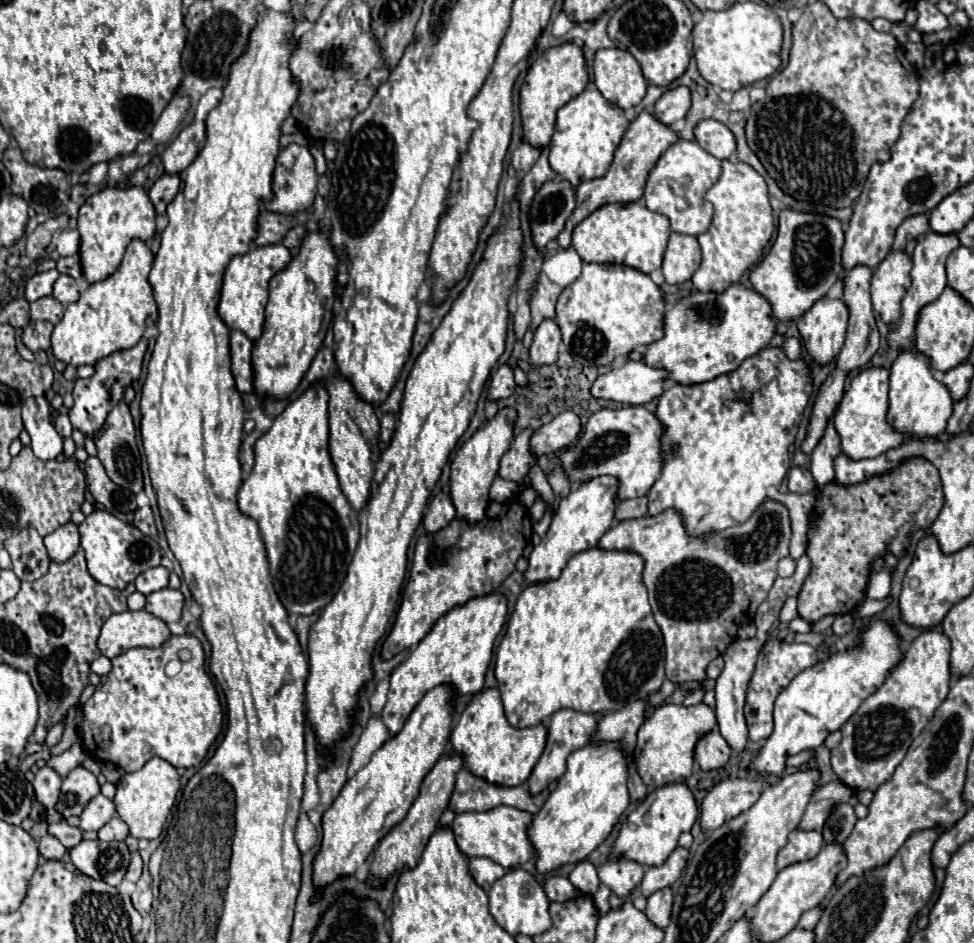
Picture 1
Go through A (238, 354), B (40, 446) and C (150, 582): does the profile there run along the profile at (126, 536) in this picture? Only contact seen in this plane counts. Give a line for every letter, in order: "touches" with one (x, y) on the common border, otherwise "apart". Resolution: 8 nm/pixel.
A: apart
B: apart
C: touches (145, 570)

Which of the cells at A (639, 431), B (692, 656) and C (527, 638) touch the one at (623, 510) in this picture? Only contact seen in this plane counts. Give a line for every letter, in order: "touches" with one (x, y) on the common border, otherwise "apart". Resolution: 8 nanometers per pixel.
A: touches (632, 498)
B: touches (631, 518)
C: apart

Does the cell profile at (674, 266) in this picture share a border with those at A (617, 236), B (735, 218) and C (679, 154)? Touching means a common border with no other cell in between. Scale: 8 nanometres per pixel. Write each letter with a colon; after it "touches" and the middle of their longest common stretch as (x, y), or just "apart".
A: touches (664, 250)
B: touches (701, 256)
C: touches (684, 233)

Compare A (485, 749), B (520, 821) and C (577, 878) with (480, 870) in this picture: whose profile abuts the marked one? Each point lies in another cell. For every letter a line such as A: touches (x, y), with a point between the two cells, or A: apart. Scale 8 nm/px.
A: apart
B: touches (491, 860)
C: apart

